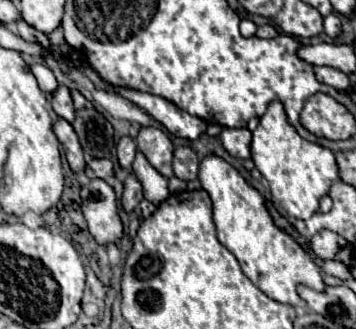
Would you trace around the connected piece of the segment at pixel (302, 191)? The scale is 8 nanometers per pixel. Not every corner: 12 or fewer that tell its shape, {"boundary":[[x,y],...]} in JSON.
{"boundary":[[279,100],[251,158],[273,200],[307,220],[339,176],[333,152],[301,138]]}

